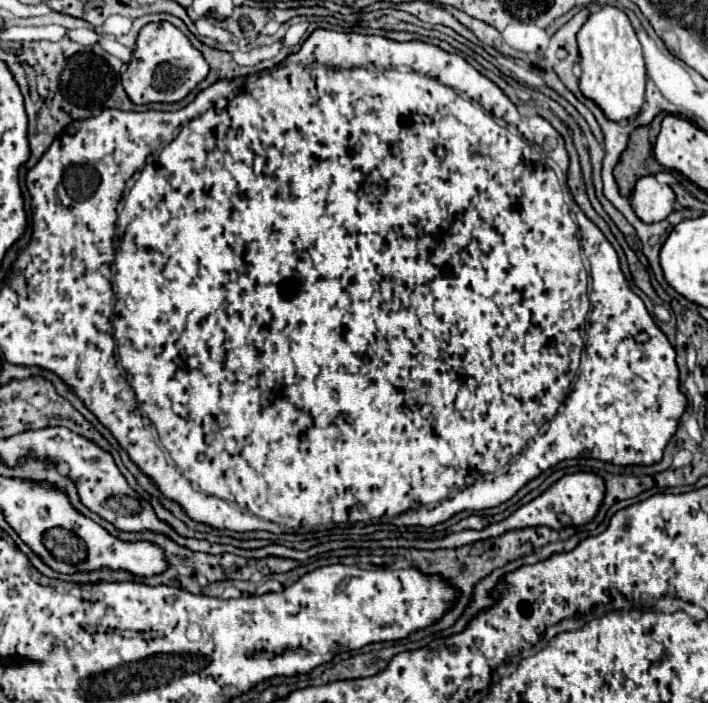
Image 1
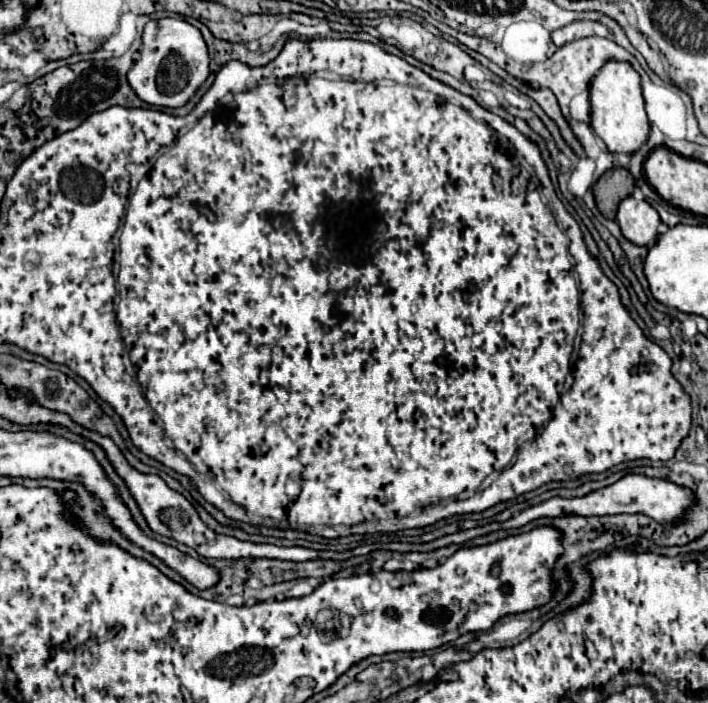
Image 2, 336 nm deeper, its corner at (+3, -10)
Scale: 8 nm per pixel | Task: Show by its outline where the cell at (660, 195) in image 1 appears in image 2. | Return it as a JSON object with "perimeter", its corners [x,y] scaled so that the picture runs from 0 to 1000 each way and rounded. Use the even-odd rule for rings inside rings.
{"perimeter":[[[893,279],[881,282],[873,293],[870,316],[879,333],[898,350],[918,350],[929,336],[932,307],[912,284],[895,284]]]}

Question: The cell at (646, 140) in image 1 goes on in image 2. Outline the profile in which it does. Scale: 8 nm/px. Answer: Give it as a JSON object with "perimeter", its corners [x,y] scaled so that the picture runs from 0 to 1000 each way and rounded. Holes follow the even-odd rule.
{"perimeter":[[[864,239],[847,250],[847,256],[839,262],[839,284],[845,299],[853,310],[867,313],[873,290],[887,282],[895,270],[895,253],[881,239]]]}

